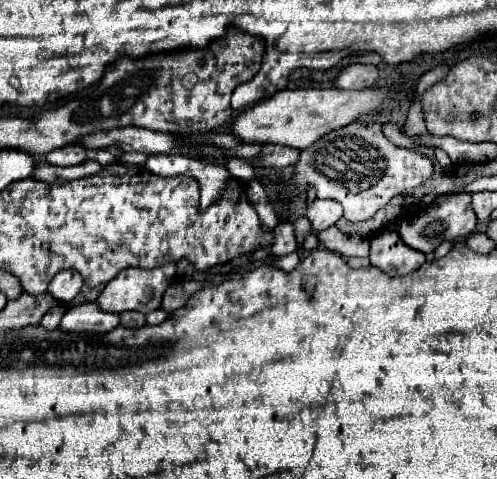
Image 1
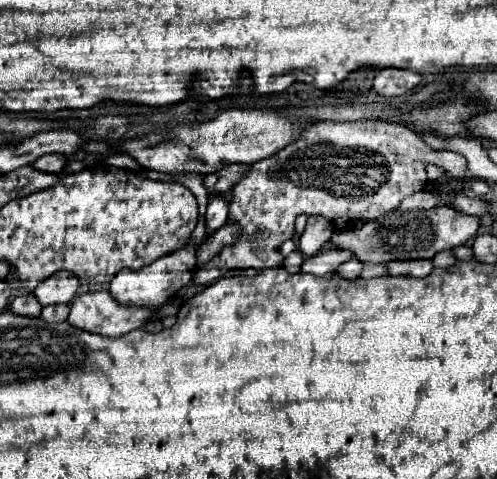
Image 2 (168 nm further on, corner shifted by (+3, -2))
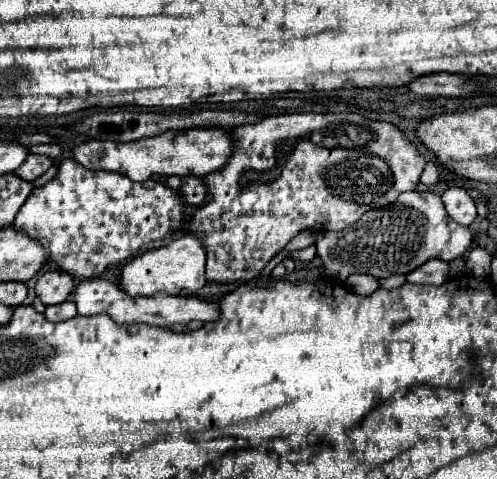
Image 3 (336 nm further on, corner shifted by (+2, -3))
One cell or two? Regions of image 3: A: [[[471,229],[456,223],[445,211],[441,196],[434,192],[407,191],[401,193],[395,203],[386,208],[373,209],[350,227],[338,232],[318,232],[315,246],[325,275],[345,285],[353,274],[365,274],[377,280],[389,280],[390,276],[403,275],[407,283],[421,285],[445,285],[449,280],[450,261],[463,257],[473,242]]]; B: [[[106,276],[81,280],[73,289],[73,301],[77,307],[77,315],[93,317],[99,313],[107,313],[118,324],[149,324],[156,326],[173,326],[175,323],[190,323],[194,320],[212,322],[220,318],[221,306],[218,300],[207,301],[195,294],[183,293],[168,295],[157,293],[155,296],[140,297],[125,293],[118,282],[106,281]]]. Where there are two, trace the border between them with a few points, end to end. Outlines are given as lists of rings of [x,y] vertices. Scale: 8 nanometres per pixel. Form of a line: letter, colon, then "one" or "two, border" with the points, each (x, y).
A: two, border (447, 262), (440, 259), (431, 259), (404, 275)
B: one

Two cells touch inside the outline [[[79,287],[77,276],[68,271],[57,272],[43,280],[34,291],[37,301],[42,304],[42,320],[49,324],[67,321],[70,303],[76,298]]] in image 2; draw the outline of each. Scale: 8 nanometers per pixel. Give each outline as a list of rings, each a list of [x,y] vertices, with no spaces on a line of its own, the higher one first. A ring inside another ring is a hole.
[[[68,271],[57,272],[43,280],[34,295],[37,301],[44,306],[53,304],[70,304],[76,298],[76,292],[80,287],[77,276]]]
[[[53,304],[50,306],[42,307],[40,317],[45,322],[61,323],[67,321],[70,311],[70,304]]]

